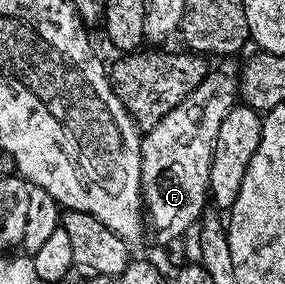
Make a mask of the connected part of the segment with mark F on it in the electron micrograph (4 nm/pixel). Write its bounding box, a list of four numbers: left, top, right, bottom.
[141,62,239,244]

